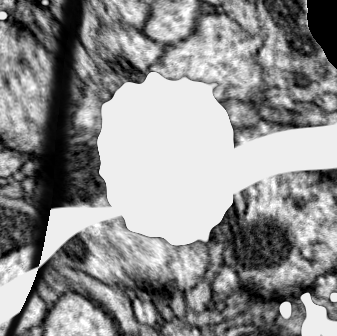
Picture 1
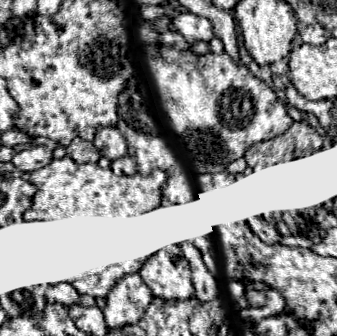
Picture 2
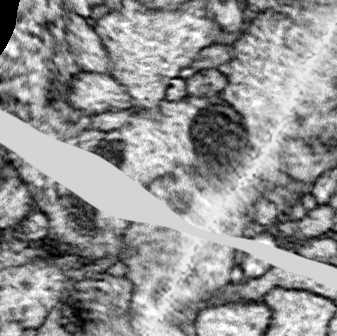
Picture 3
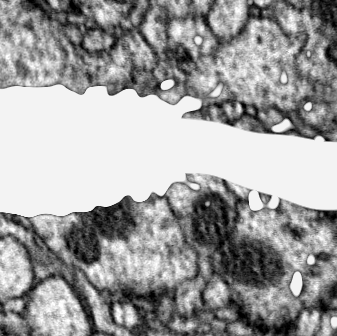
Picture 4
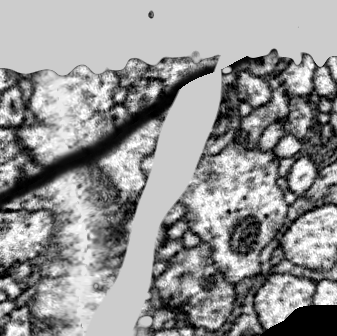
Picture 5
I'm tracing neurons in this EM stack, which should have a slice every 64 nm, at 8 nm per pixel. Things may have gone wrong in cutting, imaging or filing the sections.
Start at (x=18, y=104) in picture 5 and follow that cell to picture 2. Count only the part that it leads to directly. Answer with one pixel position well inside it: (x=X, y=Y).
(x=91, y=319)

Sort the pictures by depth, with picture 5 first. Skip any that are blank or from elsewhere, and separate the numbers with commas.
5, 3, 2, 4, 1

